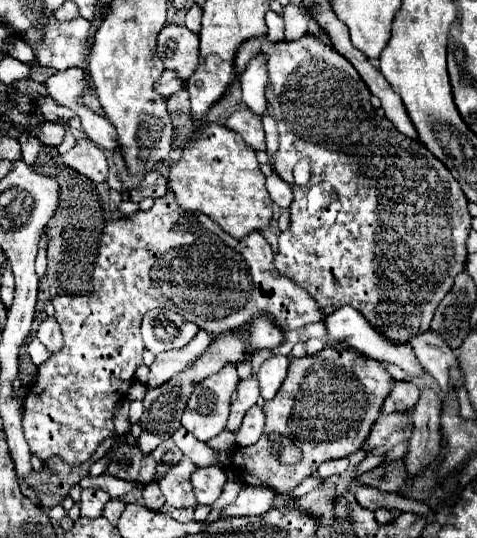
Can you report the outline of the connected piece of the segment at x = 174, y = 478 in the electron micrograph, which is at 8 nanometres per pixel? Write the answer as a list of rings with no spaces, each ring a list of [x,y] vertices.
[[[183,456],[167,474],[163,474],[157,484],[167,498],[167,504],[173,508],[197,508],[197,498],[191,484],[191,472],[197,464]]]

